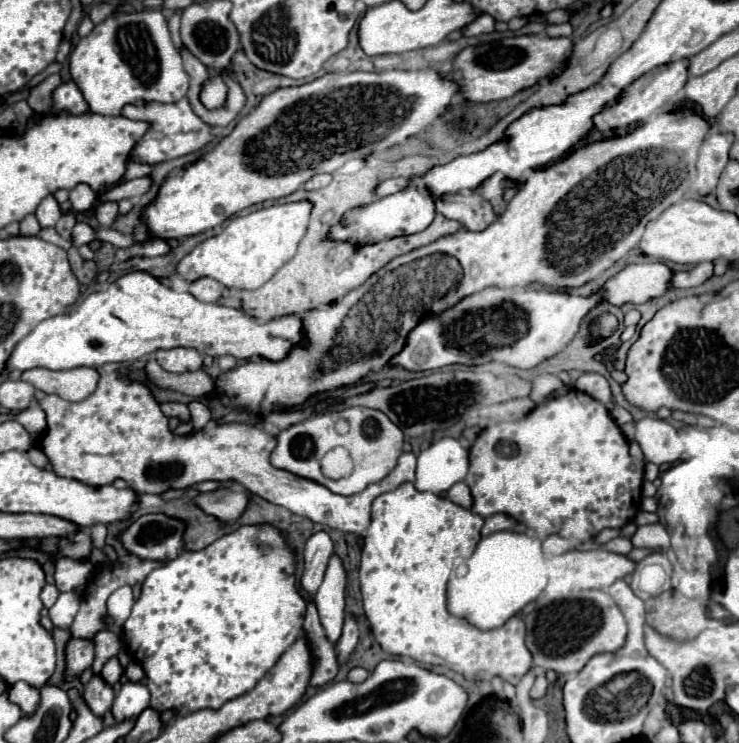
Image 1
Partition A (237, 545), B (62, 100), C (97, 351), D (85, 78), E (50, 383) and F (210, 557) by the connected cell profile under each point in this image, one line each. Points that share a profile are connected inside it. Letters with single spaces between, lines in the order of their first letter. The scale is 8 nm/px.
A F
B
C
D
E

